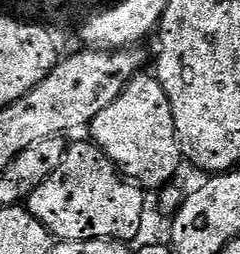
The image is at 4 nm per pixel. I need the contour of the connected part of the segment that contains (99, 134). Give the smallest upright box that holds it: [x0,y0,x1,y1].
[90,72,182,192]

